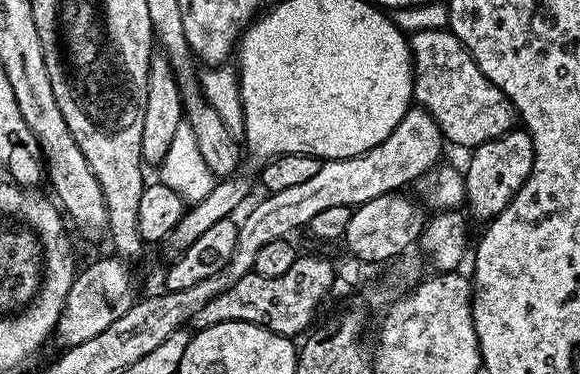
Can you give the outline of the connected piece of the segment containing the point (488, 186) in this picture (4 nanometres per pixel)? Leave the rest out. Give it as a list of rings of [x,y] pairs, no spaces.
[[[513,129],[502,137],[491,139],[482,145],[471,148],[470,155],[472,155],[472,160],[468,163],[468,171],[463,172],[466,211],[473,220],[476,218],[491,221],[496,218],[498,213],[502,213],[502,209],[506,209],[506,205],[510,205],[510,201],[516,196],[518,189],[522,189],[526,177],[530,177],[530,169],[534,165],[532,138],[529,137],[527,130]]]

